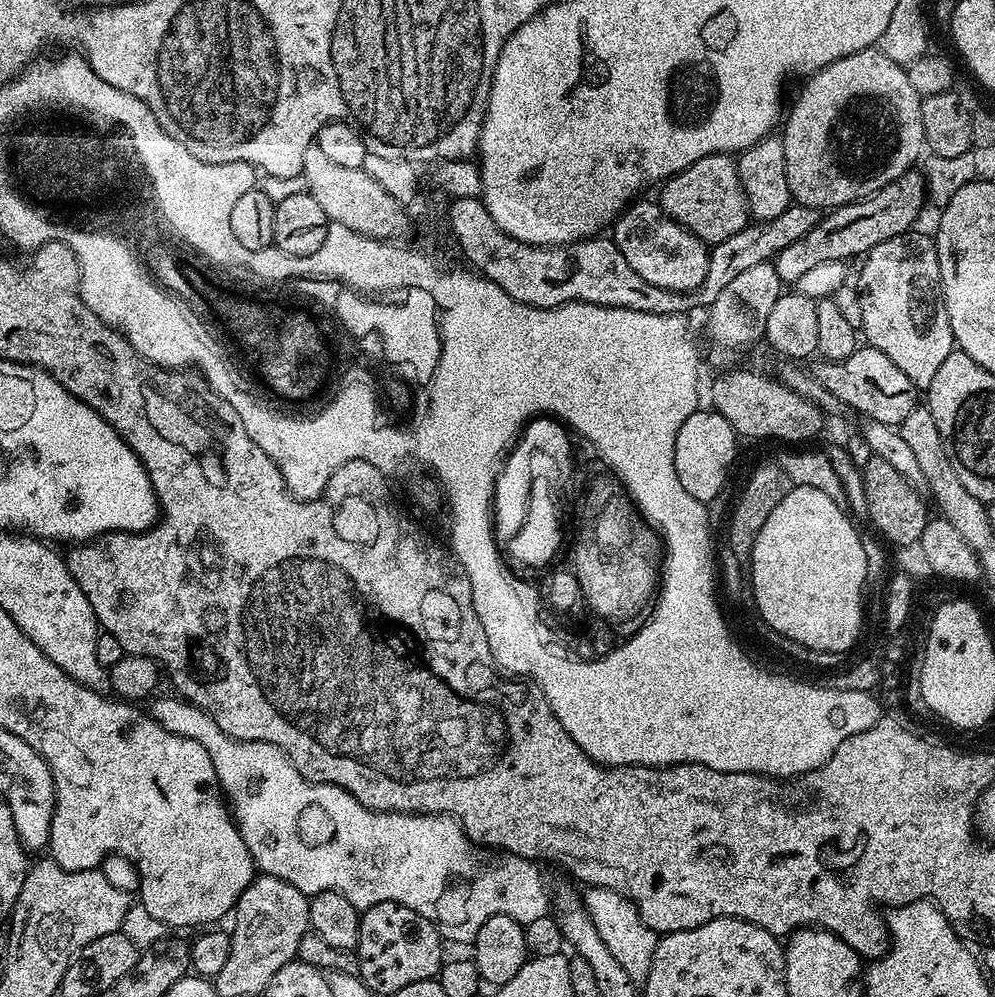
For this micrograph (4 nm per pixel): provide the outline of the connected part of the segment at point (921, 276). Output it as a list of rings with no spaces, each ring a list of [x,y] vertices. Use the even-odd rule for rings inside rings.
[[[909,230],[902,233],[901,236],[894,238],[886,238],[886,242],[878,242],[878,246],[874,246],[863,257],[864,265],[860,268],[860,282],[858,289],[862,306],[862,324],[859,331],[866,339],[867,347],[882,350],[882,354],[886,354],[886,358],[890,358],[890,362],[894,362],[894,366],[898,366],[898,370],[902,370],[902,374],[906,374],[906,378],[912,380],[912,384],[918,390],[927,390],[930,382],[934,382],[934,374],[938,374],[938,369],[942,367],[942,362],[946,362],[946,358],[954,351],[954,341],[952,339],[952,331],[950,330],[950,318],[946,314],[946,306],[944,305],[944,293],[940,291],[940,267],[938,266],[938,254],[936,253],[936,242],[931,235],[928,236],[924,232],[916,232],[917,230]]]

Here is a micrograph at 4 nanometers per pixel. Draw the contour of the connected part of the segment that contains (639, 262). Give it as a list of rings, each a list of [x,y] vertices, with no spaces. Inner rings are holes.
[[[636,202],[622,212],[615,221],[614,239],[622,250],[630,267],[646,278],[654,286],[662,286],[662,290],[689,292],[694,290],[706,278],[708,269],[709,245],[699,240],[689,228],[683,228],[668,217],[659,203],[640,204]]]

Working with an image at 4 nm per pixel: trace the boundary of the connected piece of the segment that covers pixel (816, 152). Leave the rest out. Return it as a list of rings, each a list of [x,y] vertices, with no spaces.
[[[873,46],[866,50],[858,50],[858,54],[850,54],[846,58],[840,58],[826,68],[813,72],[803,81],[804,89],[800,92],[800,97],[792,104],[792,109],[787,109],[786,119],[783,121],[784,132],[782,139],[784,141],[784,153],[786,154],[786,182],[790,186],[790,194],[793,201],[797,204],[805,204],[817,210],[831,210],[840,208],[844,204],[849,204],[855,200],[864,200],[872,196],[882,186],[894,182],[902,174],[908,172],[916,160],[916,152],[924,152],[926,145],[924,143],[924,131],[922,130],[922,106],[920,105],[922,97],[910,86],[910,78],[907,71],[901,65],[890,62],[886,54],[881,52],[879,47]]]

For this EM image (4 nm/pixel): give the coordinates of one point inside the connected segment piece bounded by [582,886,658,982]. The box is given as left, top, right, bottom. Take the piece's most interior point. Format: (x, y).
(618, 921)

